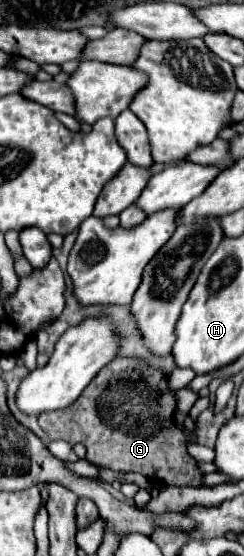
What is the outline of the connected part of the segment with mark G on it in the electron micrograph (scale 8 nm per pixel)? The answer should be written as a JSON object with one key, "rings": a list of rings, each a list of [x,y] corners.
{"rings":[[[116,357],[110,365],[106,365],[82,391],[74,405],[54,411],[42,413],[38,417],[38,425],[44,429],[50,441],[64,439],[66,443],[84,443],[88,449],[88,461],[96,465],[110,467],[114,471],[136,471],[146,475],[152,481],[164,481],[168,485],[190,485],[200,487],[202,473],[196,467],[196,461],[186,453],[186,435],[174,425],[174,393],[168,391],[168,377],[156,369],[136,363],[134,359]]]}

